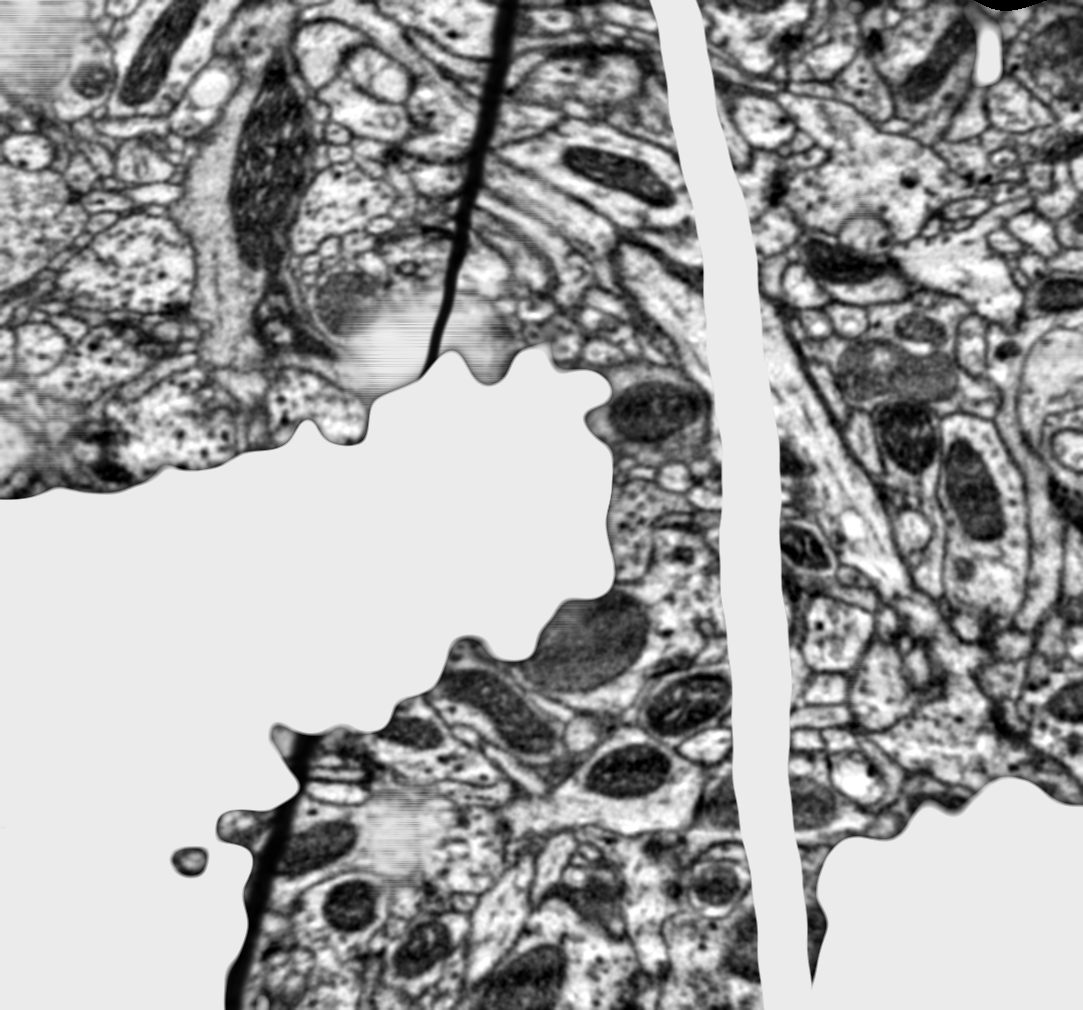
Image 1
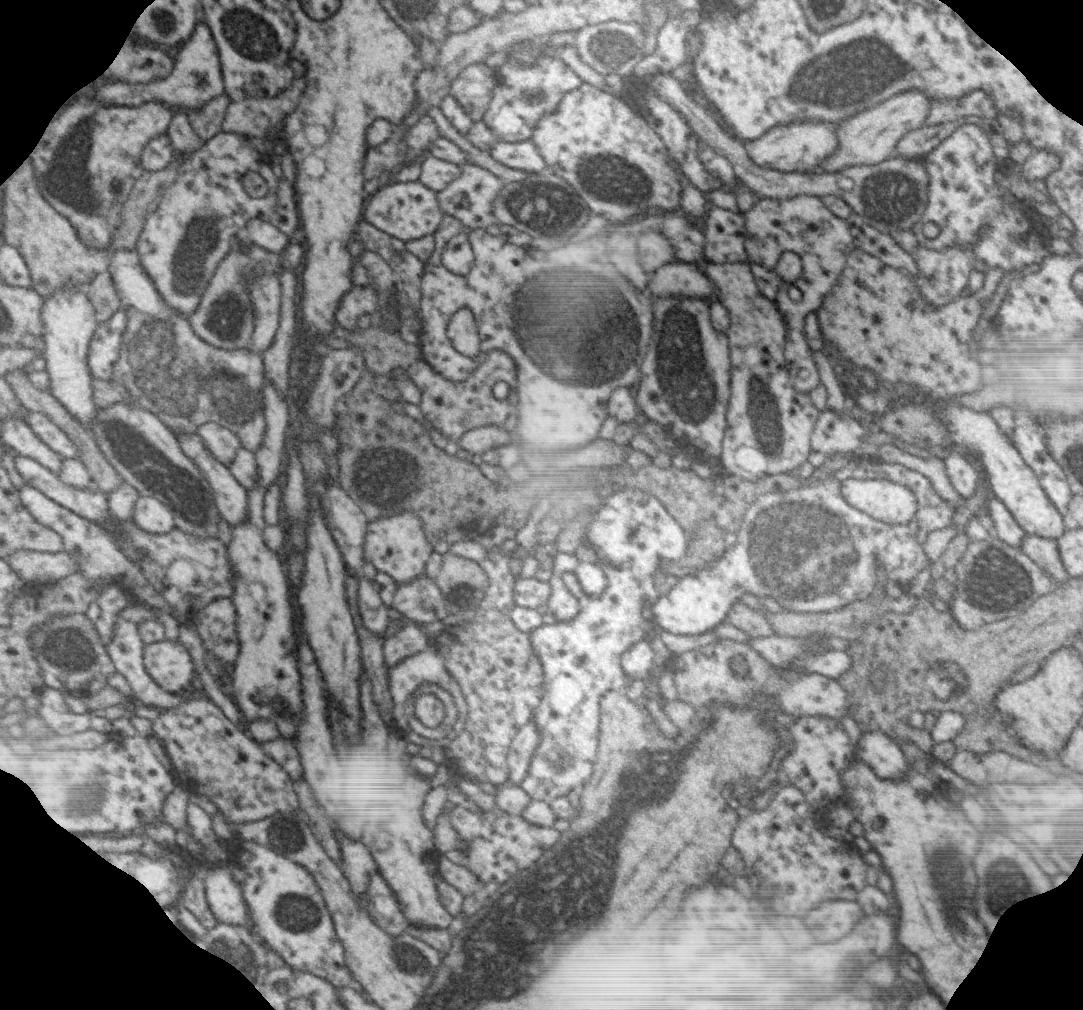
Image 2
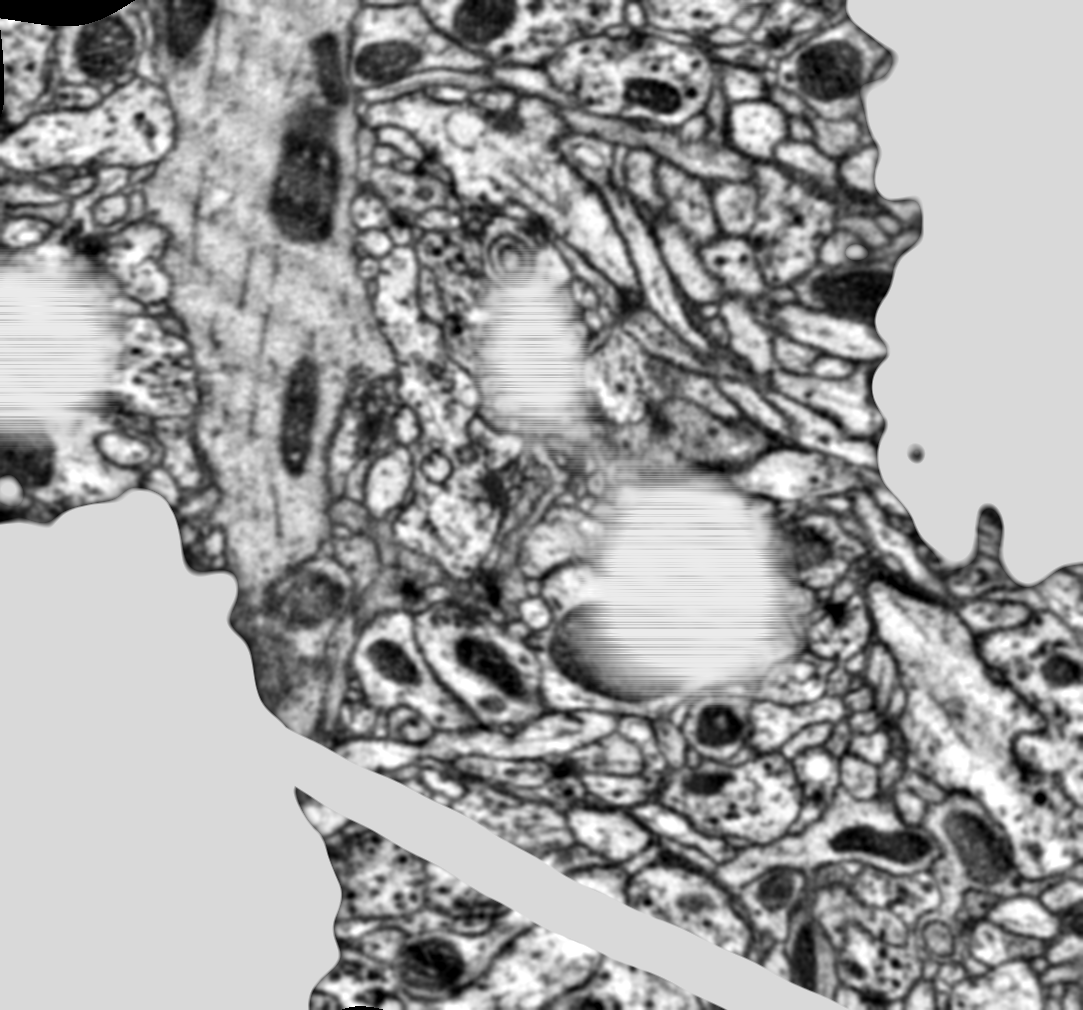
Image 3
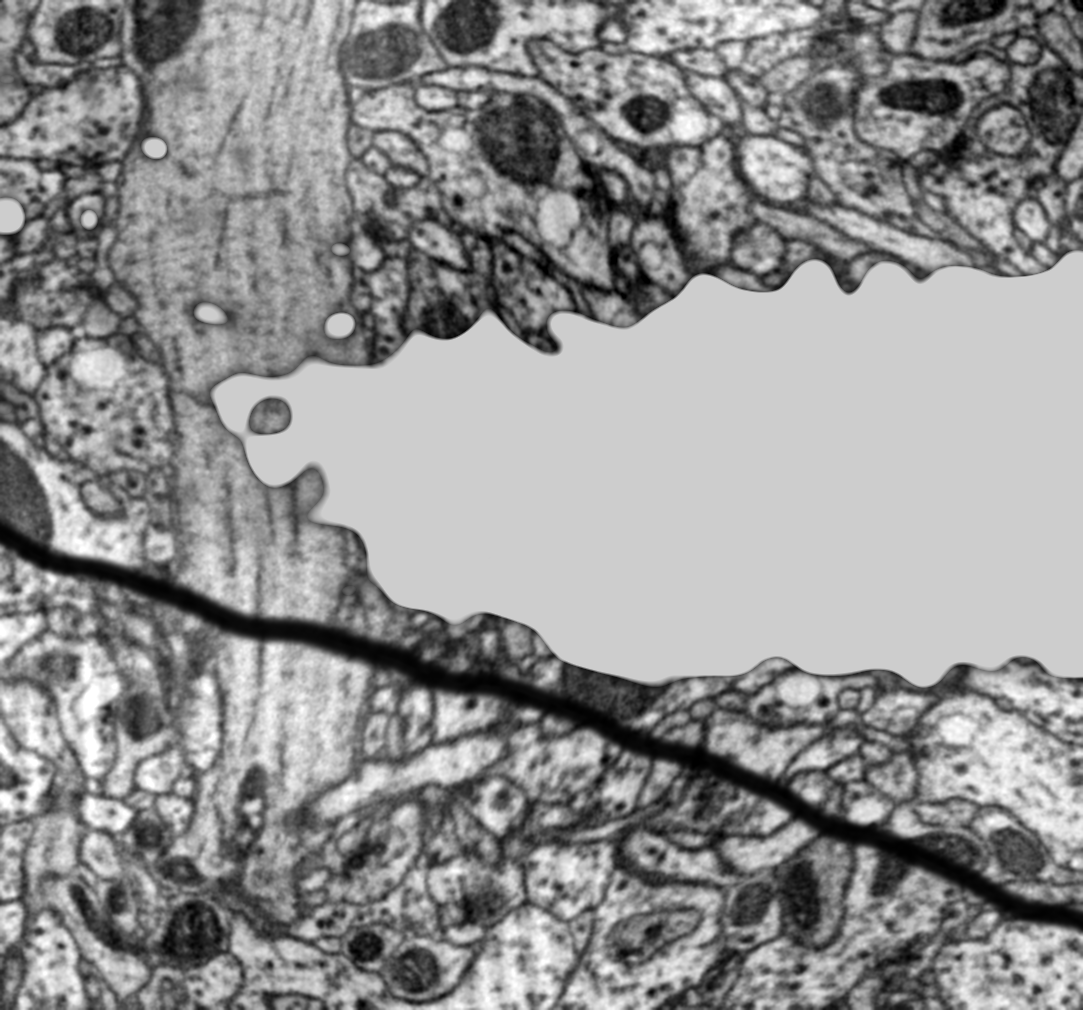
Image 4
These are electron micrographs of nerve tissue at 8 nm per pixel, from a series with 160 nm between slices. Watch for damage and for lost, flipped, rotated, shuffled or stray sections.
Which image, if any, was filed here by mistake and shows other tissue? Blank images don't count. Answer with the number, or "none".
none

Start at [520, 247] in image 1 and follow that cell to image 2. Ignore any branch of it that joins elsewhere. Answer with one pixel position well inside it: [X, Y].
[409, 639]

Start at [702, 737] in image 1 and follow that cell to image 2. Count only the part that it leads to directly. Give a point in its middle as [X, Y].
[522, 154]

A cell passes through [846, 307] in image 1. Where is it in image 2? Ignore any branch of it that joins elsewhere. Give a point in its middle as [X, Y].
[224, 444]

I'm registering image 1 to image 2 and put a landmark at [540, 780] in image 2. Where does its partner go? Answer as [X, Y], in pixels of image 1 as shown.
[347, 273]

